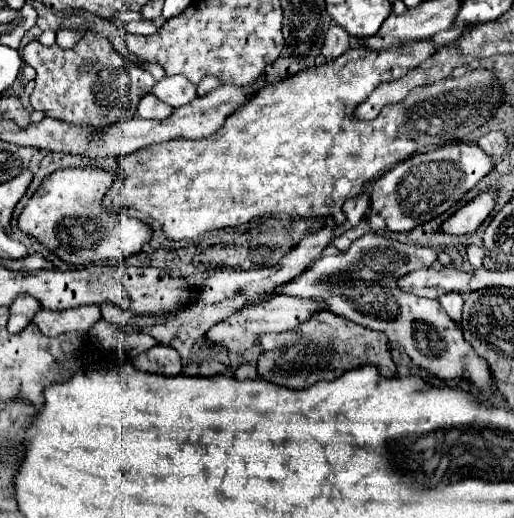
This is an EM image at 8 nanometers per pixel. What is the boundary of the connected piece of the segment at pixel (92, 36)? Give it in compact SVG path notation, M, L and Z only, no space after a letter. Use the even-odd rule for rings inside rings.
M86 31L72 49L42 47L38 41L30 41L22 51L22 59L36 69L36 87L30 95L32 109L76 125L108 127L122 119L136 117L138 101L148 95L154 85L154 77L148 71L120 57L108 39L94 31ZM84 61L92 61L88 73L80 73Z

